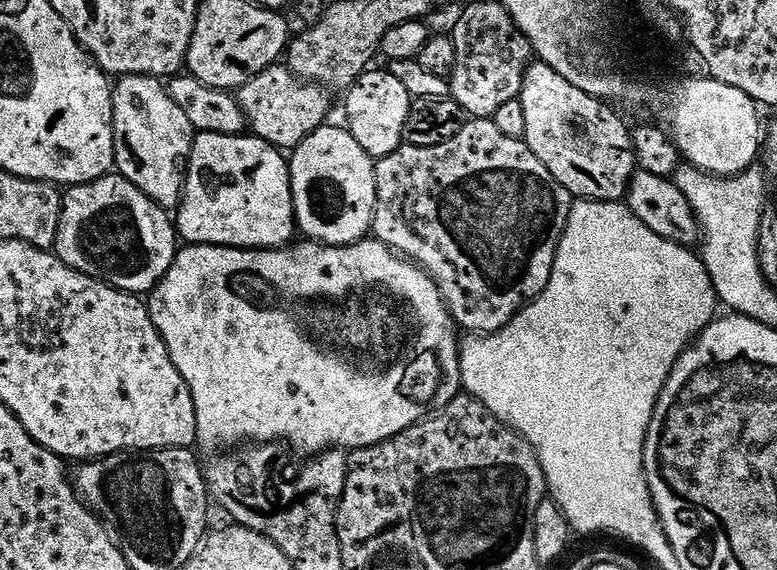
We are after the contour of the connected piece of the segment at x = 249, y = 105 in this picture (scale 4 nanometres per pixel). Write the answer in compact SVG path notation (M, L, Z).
M277 65L267 73L262 73L257 77L249 79L243 87L235 91L234 97L240 106L241 112L244 114L247 122L250 124L251 133L262 138L268 144L274 144L277 148L284 152L290 152L300 147L306 136L320 126L318 121L318 104L314 100L306 99L305 92L300 89L302 80L298 76L295 69L286 70L285 65Z

